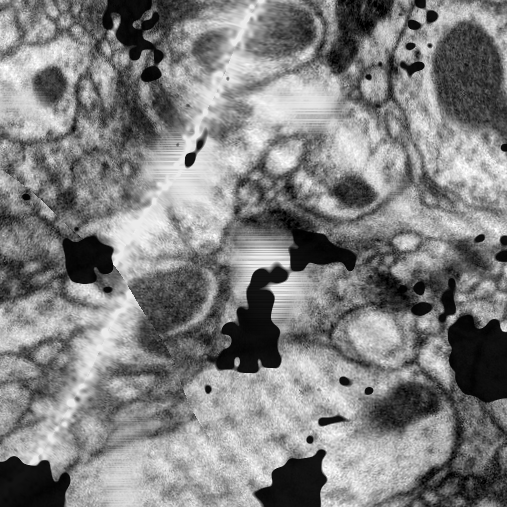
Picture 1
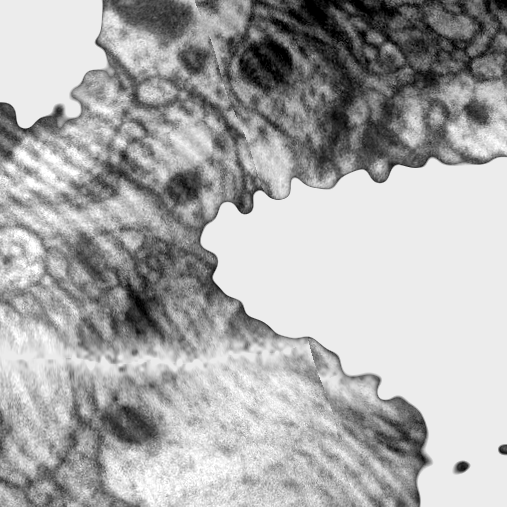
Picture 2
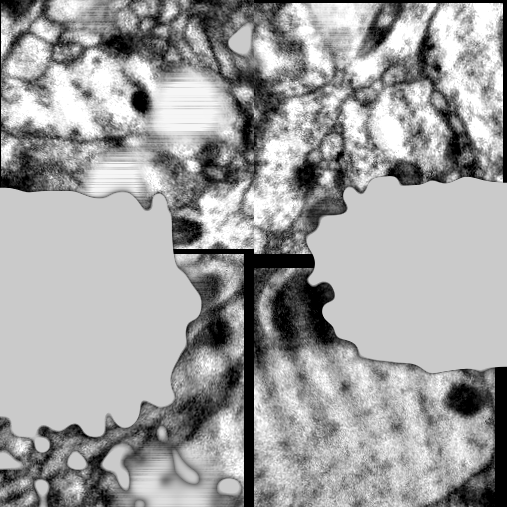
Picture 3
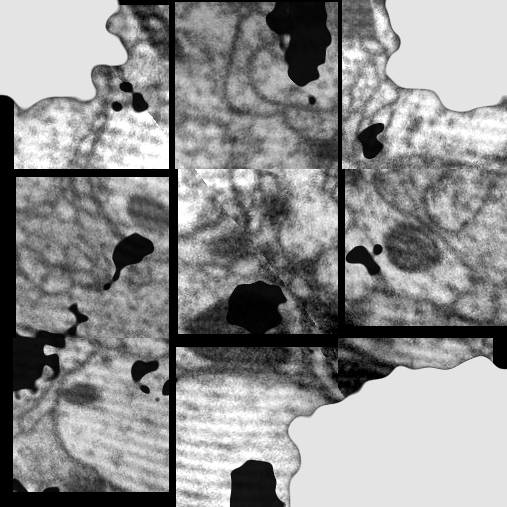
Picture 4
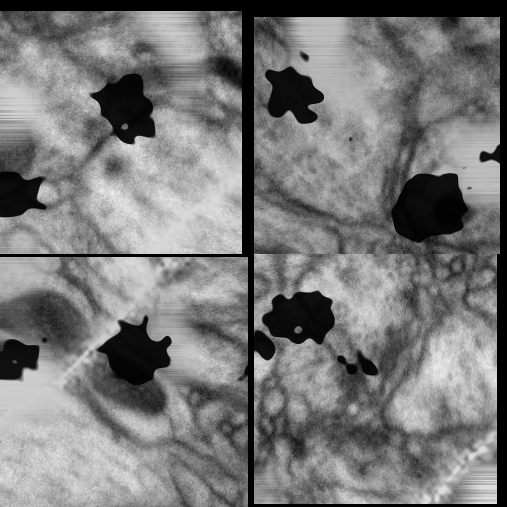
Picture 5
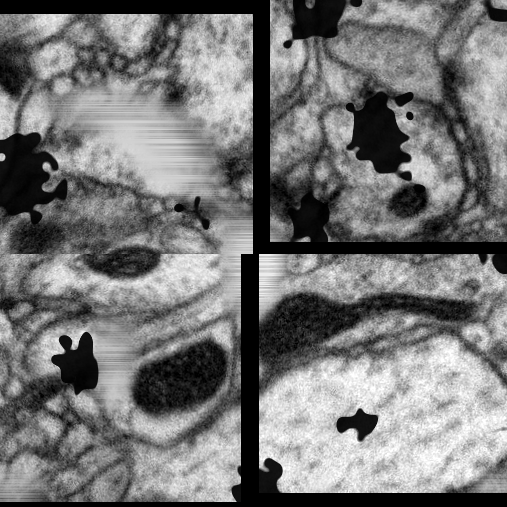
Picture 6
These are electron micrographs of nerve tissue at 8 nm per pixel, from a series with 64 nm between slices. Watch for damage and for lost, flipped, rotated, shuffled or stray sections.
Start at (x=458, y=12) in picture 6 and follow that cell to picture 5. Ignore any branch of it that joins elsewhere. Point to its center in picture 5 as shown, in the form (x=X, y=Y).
(x=363, y=27)

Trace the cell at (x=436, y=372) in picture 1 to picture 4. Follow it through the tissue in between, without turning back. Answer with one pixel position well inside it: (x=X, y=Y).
(x=71, y=355)

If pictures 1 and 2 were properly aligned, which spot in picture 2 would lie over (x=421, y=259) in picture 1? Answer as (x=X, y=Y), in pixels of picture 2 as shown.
(x=119, y=260)

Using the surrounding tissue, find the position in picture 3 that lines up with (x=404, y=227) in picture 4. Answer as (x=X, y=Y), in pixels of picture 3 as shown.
(x=179, y=217)

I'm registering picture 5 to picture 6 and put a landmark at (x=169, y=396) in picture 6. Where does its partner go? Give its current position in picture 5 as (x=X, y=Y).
(x=134, y=398)

